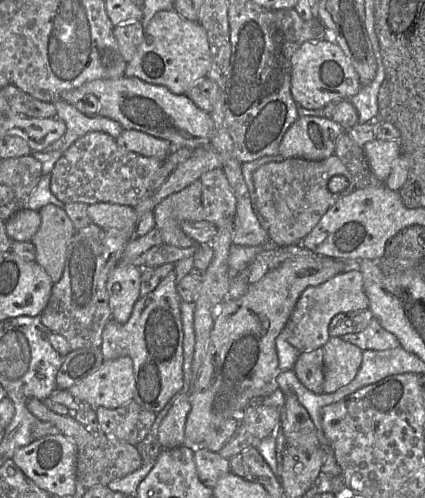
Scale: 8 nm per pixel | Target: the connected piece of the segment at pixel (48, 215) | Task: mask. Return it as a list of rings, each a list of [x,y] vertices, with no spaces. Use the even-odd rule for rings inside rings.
[[[54,204],[42,207],[39,213],[41,225],[31,239],[36,249],[35,261],[56,283],[63,275],[67,248],[76,229],[66,211]]]

